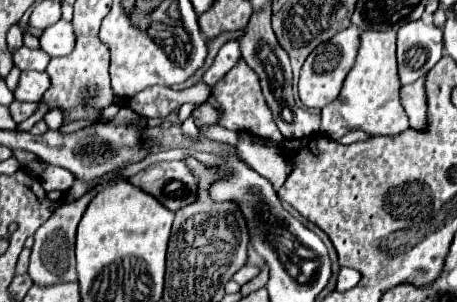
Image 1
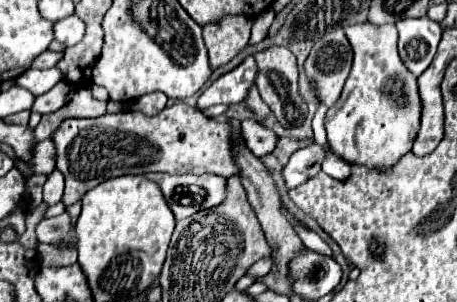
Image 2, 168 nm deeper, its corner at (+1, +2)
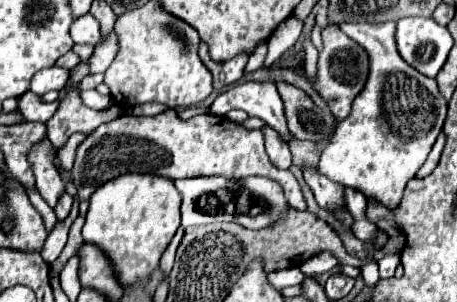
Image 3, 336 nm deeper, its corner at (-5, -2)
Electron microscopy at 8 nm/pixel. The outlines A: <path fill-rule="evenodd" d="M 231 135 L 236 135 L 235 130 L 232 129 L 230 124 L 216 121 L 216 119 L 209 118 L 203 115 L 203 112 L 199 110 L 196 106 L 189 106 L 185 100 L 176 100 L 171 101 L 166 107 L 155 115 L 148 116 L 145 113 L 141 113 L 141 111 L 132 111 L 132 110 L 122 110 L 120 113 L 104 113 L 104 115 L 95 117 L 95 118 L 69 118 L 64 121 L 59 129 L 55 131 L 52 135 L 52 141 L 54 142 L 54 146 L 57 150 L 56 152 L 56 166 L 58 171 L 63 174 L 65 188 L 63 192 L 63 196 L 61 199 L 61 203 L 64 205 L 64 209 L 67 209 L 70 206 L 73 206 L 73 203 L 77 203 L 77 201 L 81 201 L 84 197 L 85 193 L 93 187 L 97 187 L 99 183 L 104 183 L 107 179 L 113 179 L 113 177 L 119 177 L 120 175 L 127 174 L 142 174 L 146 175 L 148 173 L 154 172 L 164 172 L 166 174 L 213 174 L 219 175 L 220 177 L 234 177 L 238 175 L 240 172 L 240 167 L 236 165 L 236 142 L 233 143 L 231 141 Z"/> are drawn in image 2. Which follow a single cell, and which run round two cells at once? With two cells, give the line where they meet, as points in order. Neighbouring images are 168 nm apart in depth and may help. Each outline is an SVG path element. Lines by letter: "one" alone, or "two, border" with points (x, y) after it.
A: one

